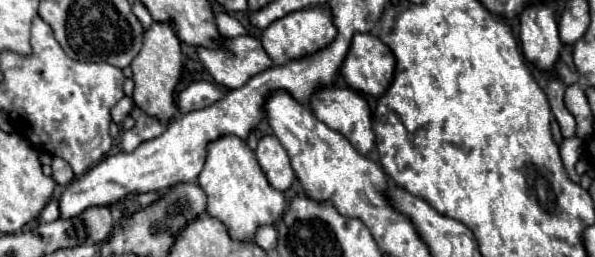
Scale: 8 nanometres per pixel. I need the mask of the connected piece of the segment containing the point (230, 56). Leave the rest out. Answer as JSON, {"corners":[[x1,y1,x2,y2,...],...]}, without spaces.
{"corners":[[235,37,235,39,225,39,225,43,219,47,219,49,205,49,205,47,199,47,197,49,197,53,199,53,199,59,203,61,203,65,205,65,205,61,207,61,207,71,211,73,211,77,213,77,213,81,219,85,219,87,225,87,225,89,237,89,237,87,243,87,253,75,257,75,257,71,265,71,265,67,271,67,273,65,273,61,269,59,269,55,265,53,265,49,261,47,261,41,259,39,255,39,255,37]]}

